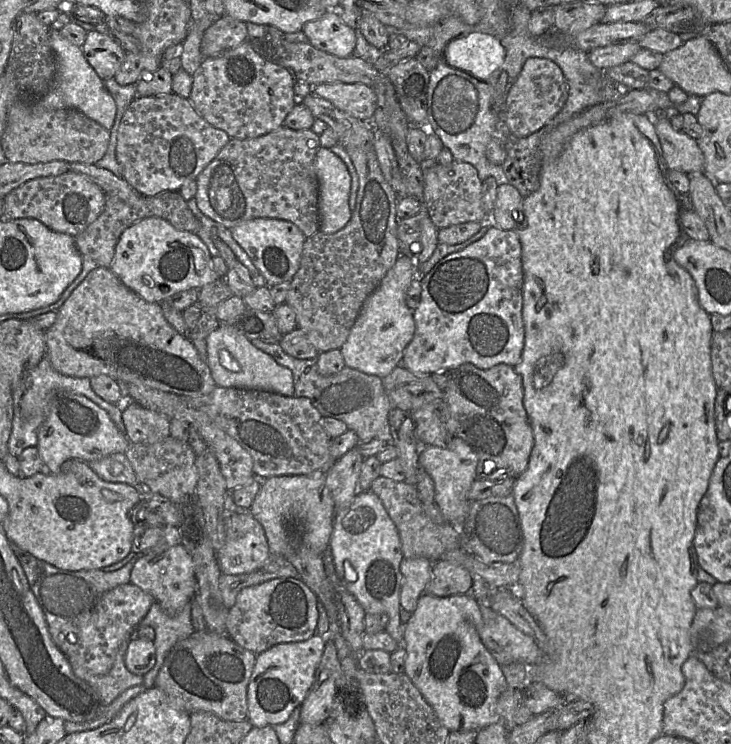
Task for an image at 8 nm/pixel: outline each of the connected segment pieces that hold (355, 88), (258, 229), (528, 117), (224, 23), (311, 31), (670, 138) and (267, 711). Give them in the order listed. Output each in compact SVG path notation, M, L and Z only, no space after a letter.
M320 83L313 86L312 93L363 122L372 124L377 105L376 92L372 86L363 83Z
M256 218L242 222L231 228L230 232L264 276L268 287L286 281L291 282L299 269L303 244L307 239L295 224L275 218Z
M528 58L511 84L503 111L505 129L511 138L526 137L554 118L568 98L569 86L561 68L546 58Z
M223 15L204 32L200 43L203 57L216 56L248 40L245 22Z
M327 10L320 18L306 22L302 32L310 44L338 58L353 54L355 30L345 24L337 10Z
M669 119L654 121L654 125L669 170L686 174L704 170L705 157L697 140L675 130Z
M314 634L305 641L280 643L257 654L247 690L247 720L253 727L282 724L303 703L313 684L326 638L327 636Z

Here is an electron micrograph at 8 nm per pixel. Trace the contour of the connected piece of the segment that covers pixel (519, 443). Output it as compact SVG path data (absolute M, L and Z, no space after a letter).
M466 363L452 370L452 379L443 390L449 412L447 428L476 453L476 479L518 478L526 469L534 437L523 405L522 377L513 366L498 364L480 369Z

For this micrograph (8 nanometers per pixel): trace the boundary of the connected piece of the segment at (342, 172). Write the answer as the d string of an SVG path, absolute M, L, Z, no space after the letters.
M320 147L315 158L319 183L320 229L333 234L350 221L351 176L344 162L330 148Z

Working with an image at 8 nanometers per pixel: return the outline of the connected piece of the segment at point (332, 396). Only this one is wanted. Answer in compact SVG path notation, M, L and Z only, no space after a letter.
M259 339L250 340L258 349L269 354L274 360L291 370L294 382L294 396L308 398L323 417L332 417L343 421L353 430L360 442L379 439L392 442L388 414L392 406L383 386L382 378L368 375L345 366L340 372L323 376L319 373L316 359L297 359L281 348L279 343L265 343Z

